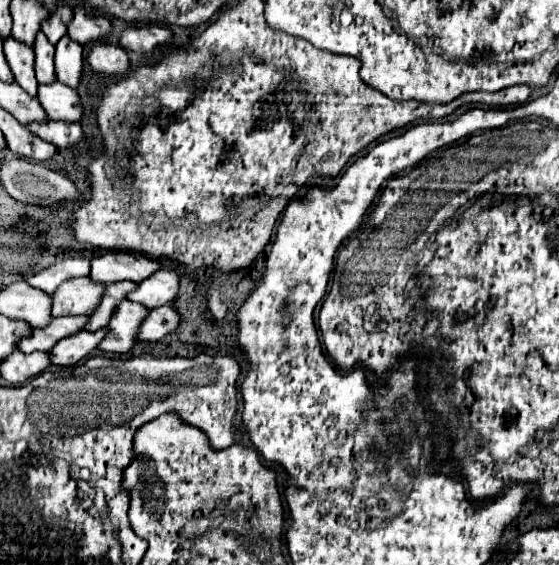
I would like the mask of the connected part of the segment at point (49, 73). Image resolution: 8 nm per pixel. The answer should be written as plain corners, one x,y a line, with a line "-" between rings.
39,31
37,39
33,43
35,51
35,75
39,83
53,83
57,81
55,77
55,67
53,67
53,51
55,47
45,39
45,35

